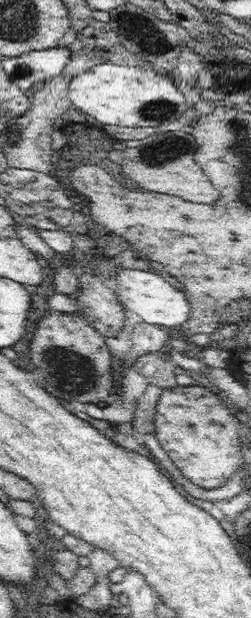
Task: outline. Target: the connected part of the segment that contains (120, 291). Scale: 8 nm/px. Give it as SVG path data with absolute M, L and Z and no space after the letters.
M118 268L115 270L118 300L123 304L124 310L134 312L143 319L143 323L169 326L173 328L185 324L189 320L189 301L184 292L173 287L163 276L154 270L133 270L129 268Z

